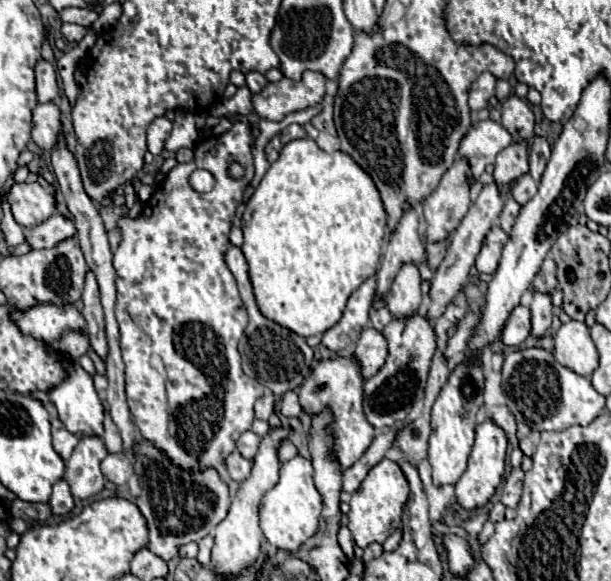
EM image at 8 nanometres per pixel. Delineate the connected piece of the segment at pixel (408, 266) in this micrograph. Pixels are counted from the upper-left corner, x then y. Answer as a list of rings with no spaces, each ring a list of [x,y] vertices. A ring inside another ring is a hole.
[[[414,262],[402,264],[400,272],[394,278],[394,284],[388,294],[388,308],[392,316],[410,316],[420,308],[422,278]]]

